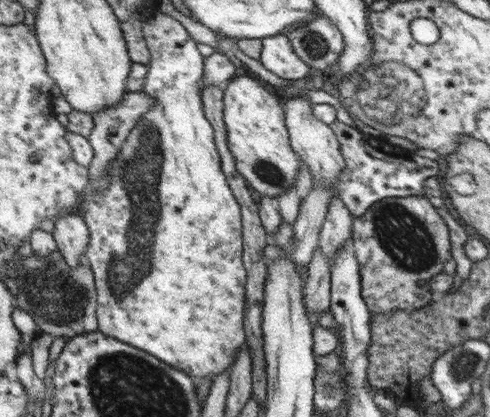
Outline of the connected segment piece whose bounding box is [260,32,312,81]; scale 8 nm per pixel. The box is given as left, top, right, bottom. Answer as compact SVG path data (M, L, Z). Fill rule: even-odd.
M286 34L262 37L260 61L270 72L285 80L300 80L312 74L311 69L295 54Z

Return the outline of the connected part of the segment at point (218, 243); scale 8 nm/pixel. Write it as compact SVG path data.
M159 12L153 14L144 24L145 38L148 40L149 49L152 51L152 61L147 65L148 72L144 78L144 88L142 93L150 95L156 99L156 104L143 114L128 133L128 140L122 144L120 154L116 160L110 164L108 177L110 186L104 190L104 202L108 206L88 206L90 204L90 189L85 190L85 196L81 203L80 212L87 224L90 238L88 248L84 256L88 261L97 288L97 308L96 318L98 330L112 338L121 339L122 342L129 343L130 346L138 347L140 350L154 354L168 366L176 370L185 371L192 375L194 382L199 383L204 378L214 380L218 374L226 373L237 359L237 351L244 347L246 343L246 331L244 331L244 306L246 306L246 281L247 274L242 262L242 222L240 222L240 206L234 198L234 194L226 180L226 176L221 168L221 156L216 152L214 146L214 130L212 125L204 118L202 112L202 102L198 94L198 80L202 80L202 54L198 52L198 46L186 32L186 28L170 15Z

